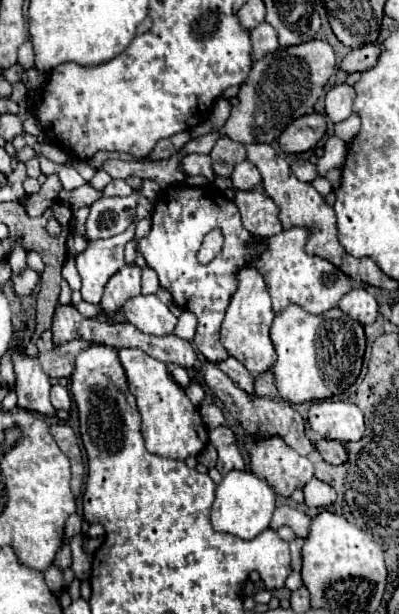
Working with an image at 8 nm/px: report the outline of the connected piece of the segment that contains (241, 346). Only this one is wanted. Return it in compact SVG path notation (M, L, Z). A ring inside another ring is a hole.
M253 265L243 267L239 271L239 289L231 299L231 305L227 309L227 315L221 327L221 343L225 345L231 357L239 359L249 369L253 377L263 373L265 369L271 369L273 361L277 359L271 337L269 337L273 317L275 317L275 311L271 305L271 295L267 289L265 275Z

